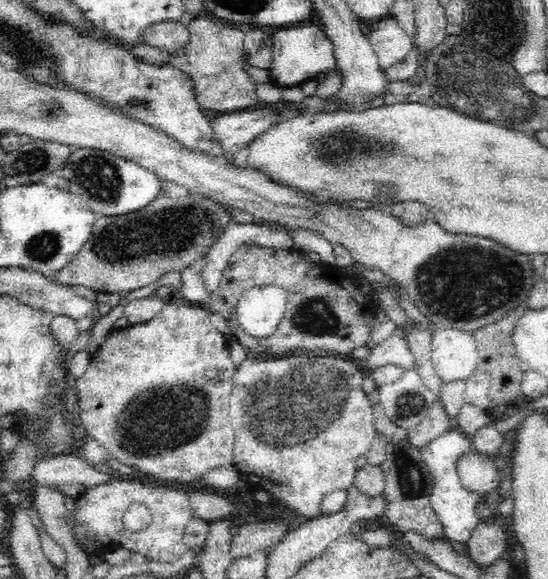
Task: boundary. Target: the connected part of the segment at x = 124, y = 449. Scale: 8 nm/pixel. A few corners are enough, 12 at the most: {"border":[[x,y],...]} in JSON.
{"border":[[167,301],[77,379],[109,459],[235,465],[229,339]]}

